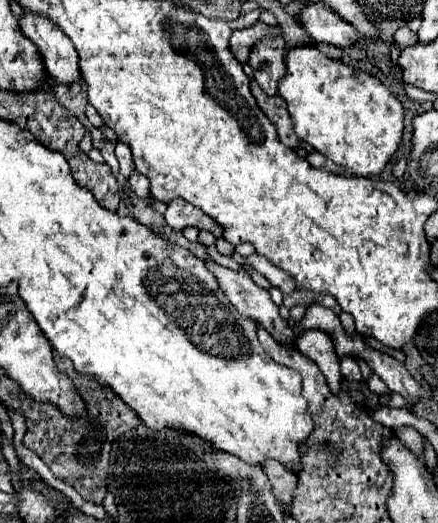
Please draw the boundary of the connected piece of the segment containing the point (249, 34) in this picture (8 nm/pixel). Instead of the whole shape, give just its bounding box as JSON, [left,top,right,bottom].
[230,22,280,64]

